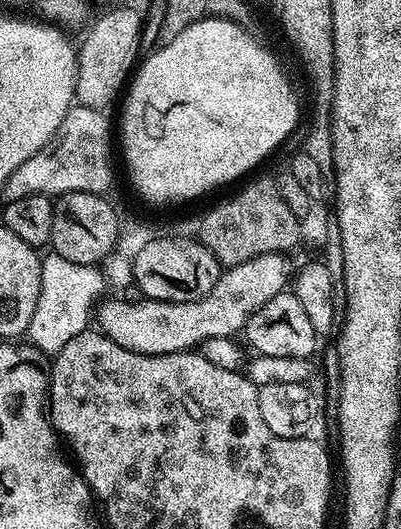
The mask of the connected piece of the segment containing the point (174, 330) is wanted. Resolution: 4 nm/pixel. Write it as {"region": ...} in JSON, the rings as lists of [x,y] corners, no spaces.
{"region":[[[274,252],[262,254],[260,258],[250,258],[248,262],[240,262],[236,266],[226,268],[219,275],[216,286],[208,290],[208,294],[192,302],[164,302],[163,300],[147,300],[138,298],[135,304],[124,304],[120,300],[110,300],[106,305],[99,307],[96,316],[102,319],[100,331],[112,342],[124,346],[124,350],[132,350],[136,354],[145,356],[159,356],[160,354],[176,354],[197,349],[208,338],[237,337],[245,329],[246,323],[264,306],[264,302],[272,302],[276,294],[287,291],[292,280],[290,264],[285,255]]]}

